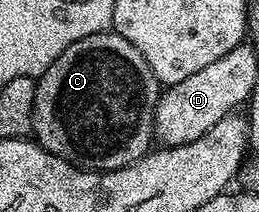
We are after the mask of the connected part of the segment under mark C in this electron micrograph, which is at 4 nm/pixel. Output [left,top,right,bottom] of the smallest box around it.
[31,32,161,170]

